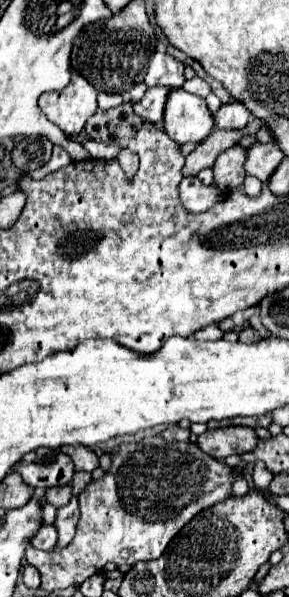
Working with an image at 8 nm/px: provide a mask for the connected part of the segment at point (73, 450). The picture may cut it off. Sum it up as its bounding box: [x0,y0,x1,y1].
[60,445,98,473]

